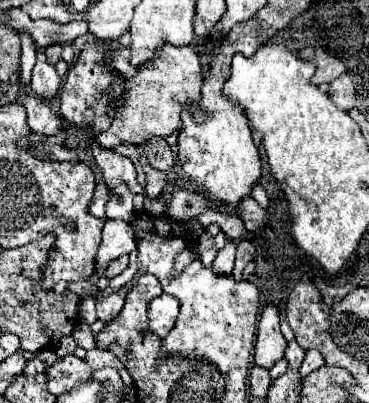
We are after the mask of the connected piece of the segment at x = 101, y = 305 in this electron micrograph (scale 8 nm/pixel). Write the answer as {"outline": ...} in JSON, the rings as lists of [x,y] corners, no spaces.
{"outline":[[[130,283],[120,287],[118,291],[106,295],[106,297],[96,297],[96,312],[98,319],[102,321],[110,321],[114,319],[122,307],[124,307],[124,299],[126,299],[126,293],[130,291]]]}

